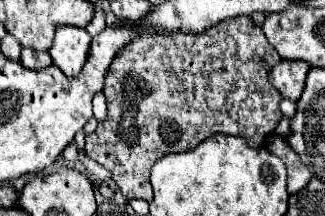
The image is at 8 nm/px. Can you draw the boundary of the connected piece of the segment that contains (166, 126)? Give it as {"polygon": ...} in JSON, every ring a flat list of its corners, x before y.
{"polygon":[[249,16,223,20,201,34,189,32,151,32,129,42,109,64,103,94,107,98,107,118,99,122,93,134,85,136,85,152,103,164,121,194,127,200,153,200,149,170,161,156,169,152,185,152,213,134,231,134,247,140,251,148,265,148,265,140,273,136,279,120,281,94,271,86,267,74,281,58,265,40,263,30]]}

